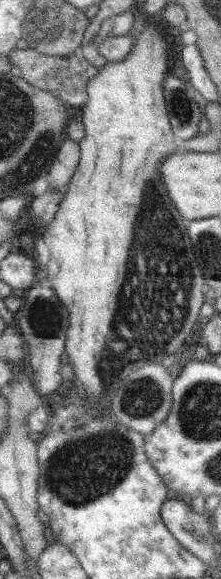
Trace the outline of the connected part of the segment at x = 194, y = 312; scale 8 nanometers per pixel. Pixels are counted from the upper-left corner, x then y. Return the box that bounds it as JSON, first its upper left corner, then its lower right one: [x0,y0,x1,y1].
[42,18,204,426]

